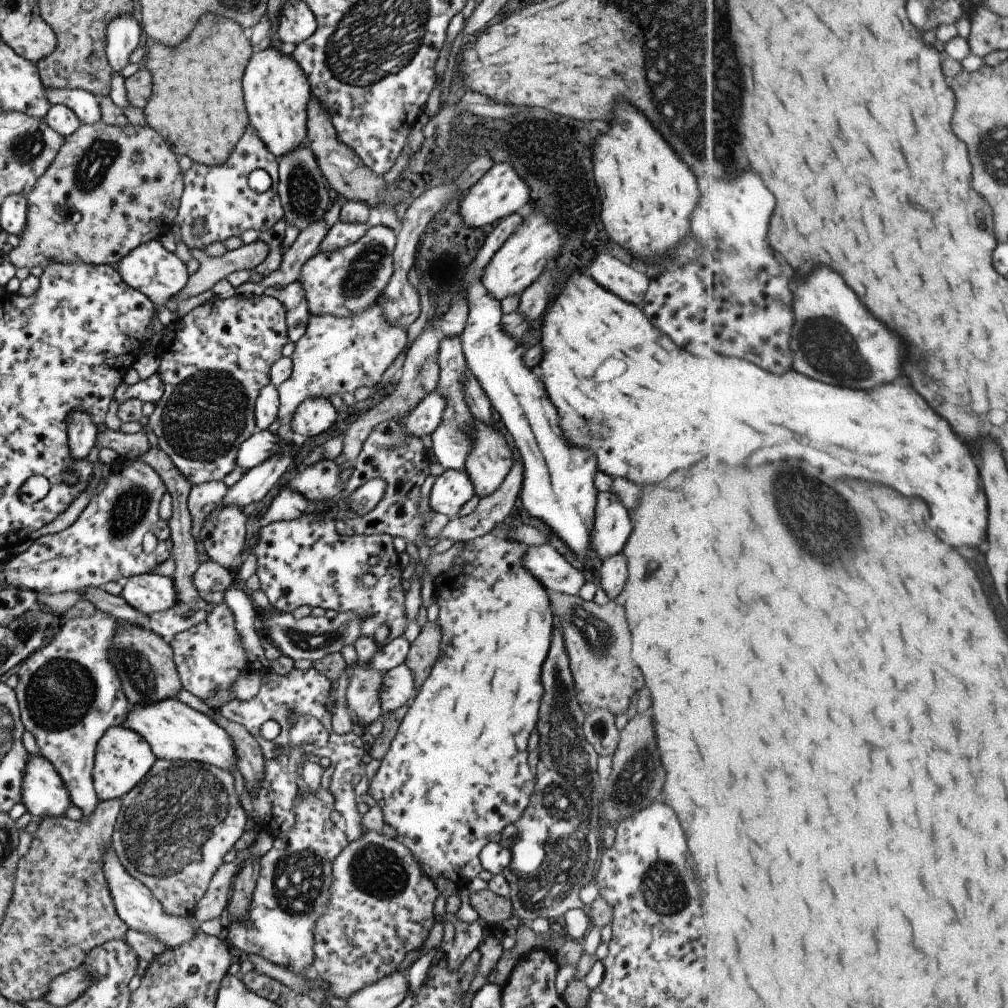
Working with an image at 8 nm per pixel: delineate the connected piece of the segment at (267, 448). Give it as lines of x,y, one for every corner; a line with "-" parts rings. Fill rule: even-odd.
255,430
245,442
241,442
235,456
235,467
239,466
241,470
247,470
259,466
267,458
271,458
279,446
281,444
275,432

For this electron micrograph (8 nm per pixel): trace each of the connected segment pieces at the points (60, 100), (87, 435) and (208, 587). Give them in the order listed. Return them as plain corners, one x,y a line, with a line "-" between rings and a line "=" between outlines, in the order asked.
43,88
50,105
65,105
77,116
80,124
95,124
100,120
99,105
90,92
83,89
=
71,410
65,418
67,424
68,449
71,460
87,458
89,450
95,445
98,433
91,422
91,416
83,410
=
205,561
199,563
192,576
193,586
198,592
215,592
216,590
227,590
236,584
234,574
217,562

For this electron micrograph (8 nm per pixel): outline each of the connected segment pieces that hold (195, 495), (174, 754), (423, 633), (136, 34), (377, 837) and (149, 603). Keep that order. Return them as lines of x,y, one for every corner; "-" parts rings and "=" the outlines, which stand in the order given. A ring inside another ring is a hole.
209,481
197,485
191,485
187,496
186,507
191,516
191,535
197,539
195,550
202,553
203,547
199,538
199,530
207,514
215,509
223,500
223,495
228,491
228,487
223,481
=
177,697
163,698
153,704
130,705
127,718
121,726
142,736
156,759
201,762
227,772
235,768
235,750
227,732
206,715
180,702
=
426,623
409,643
405,656
405,666
413,675
413,686
418,691
421,683
429,676
429,671
437,660
440,642
440,630
437,623
=
130,14
113,18
105,28
105,54
112,72
120,73
141,38
139,23
=
364,831
357,840
348,842
345,848
333,859
331,866
331,884
329,884
329,898
327,898
327,904
325,904
325,912
313,924
313,962
311,962
311,969
315,977
321,980
323,984
327,984
329,994
335,996
335,998
347,1000
353,992
361,990
363,986
369,986
372,982
381,980
385,975
397,971
405,955
415,951
423,944
437,920
433,915
433,901
437,898
438,891
435,882
423,874
421,866
415,862
411,852
401,842
395,839
386,839
383,834
375,831
=
154,573
130,576
122,581
120,596
139,614
148,615
175,607
173,582

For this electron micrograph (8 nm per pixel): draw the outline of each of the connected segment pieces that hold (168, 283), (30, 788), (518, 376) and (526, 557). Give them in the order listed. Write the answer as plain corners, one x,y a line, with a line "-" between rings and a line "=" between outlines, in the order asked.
158,239
149,240
136,246
131,252
125,254
114,267
119,278
127,286
138,290
149,298
156,313
164,308
164,304
169,298
186,285
189,278
185,264
174,253
163,248
=
28,754
21,778
21,804
34,819
64,816
69,808
69,794
57,771
41,754
=
481,286
470,288
468,296
466,301
467,318
459,335
461,350
466,368
479,382
491,408
497,412
498,418
503,422
505,430
511,434
511,438
519,450
523,465
523,480
520,488
521,494
519,494
521,506
529,516
541,520
551,530
550,532
553,532
571,550
571,554
584,565
582,558
587,558
589,550
592,549
592,544
589,544
589,532
593,530
593,510
595,510
595,498
598,493
596,485
598,470
595,468
595,456
585,448
573,446
563,436
563,432
559,428
559,416
557,416
555,408
551,406
536,370
527,368
523,364
525,348
521,346
519,340
513,340
501,328
501,316
504,314
499,308
500,302
493,300
491,294
487,294
=
548,544
529,548
521,558
521,566
529,570
547,592
577,595
586,582
583,574

